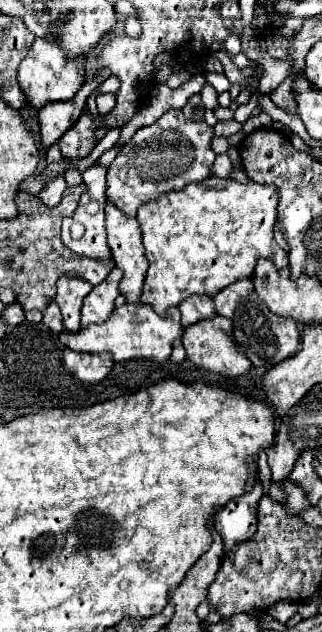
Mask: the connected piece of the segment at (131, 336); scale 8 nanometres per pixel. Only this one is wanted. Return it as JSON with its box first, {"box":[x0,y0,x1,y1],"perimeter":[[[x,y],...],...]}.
{"box":[61,304,185,364],"perimeter":[[[123,304],[115,308],[109,320],[101,324],[83,328],[77,334],[63,330],[61,342],[79,352],[111,352],[113,362],[141,358],[141,360],[153,360],[157,364],[163,364],[171,356],[173,342],[183,338],[183,334],[185,334],[185,326],[181,324],[181,312],[177,306],[173,306],[173,310],[169,310],[165,318],[161,318],[159,314],[155,314],[155,310],[149,304]]]}

